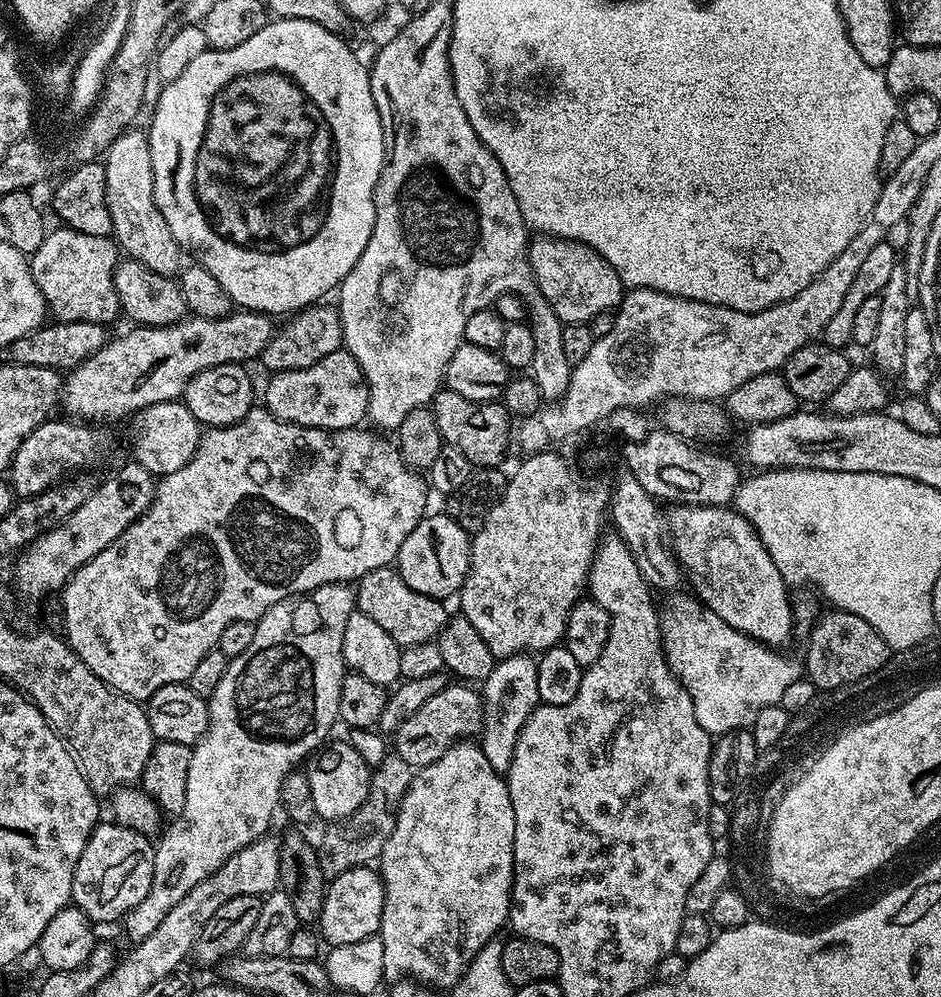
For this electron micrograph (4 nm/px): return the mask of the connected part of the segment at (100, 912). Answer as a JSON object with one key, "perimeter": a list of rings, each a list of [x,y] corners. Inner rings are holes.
{"perimeter":[[[115,822],[97,823],[95,830],[82,850],[82,858],[74,866],[71,903],[81,908],[88,919],[97,925],[119,921],[128,915],[146,894],[150,894],[150,882],[154,878],[153,841],[145,833],[135,832]]]}

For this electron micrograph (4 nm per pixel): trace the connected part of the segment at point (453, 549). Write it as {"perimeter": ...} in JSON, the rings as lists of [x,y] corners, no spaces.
{"perimeter":[[[428,514],[418,522],[418,526],[414,526],[414,530],[410,530],[406,542],[402,542],[394,567],[410,590],[418,590],[418,594],[426,594],[433,600],[447,601],[448,596],[455,597],[464,587],[471,557],[469,533],[464,532],[462,526],[447,514]]]}

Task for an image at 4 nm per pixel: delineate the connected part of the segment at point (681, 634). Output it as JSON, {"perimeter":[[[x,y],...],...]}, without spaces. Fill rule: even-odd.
{"perimeter":[[[673,595],[665,608],[663,605],[660,633],[664,639],[664,657],[694,702],[698,726],[713,738],[724,732],[751,729],[763,708],[779,704],[786,686],[801,679],[801,661],[791,660],[783,656],[783,651],[734,630],[734,626],[722,622],[699,599],[678,595]]]}

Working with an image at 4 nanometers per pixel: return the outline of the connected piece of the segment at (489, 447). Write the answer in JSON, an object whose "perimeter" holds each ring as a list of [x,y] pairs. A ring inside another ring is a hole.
{"perimeter":[[[447,390],[436,393],[431,410],[436,415],[441,441],[466,454],[476,468],[495,468],[503,465],[504,455],[508,452],[508,440],[514,436],[514,420],[509,411],[500,402],[481,402],[462,398]]]}

